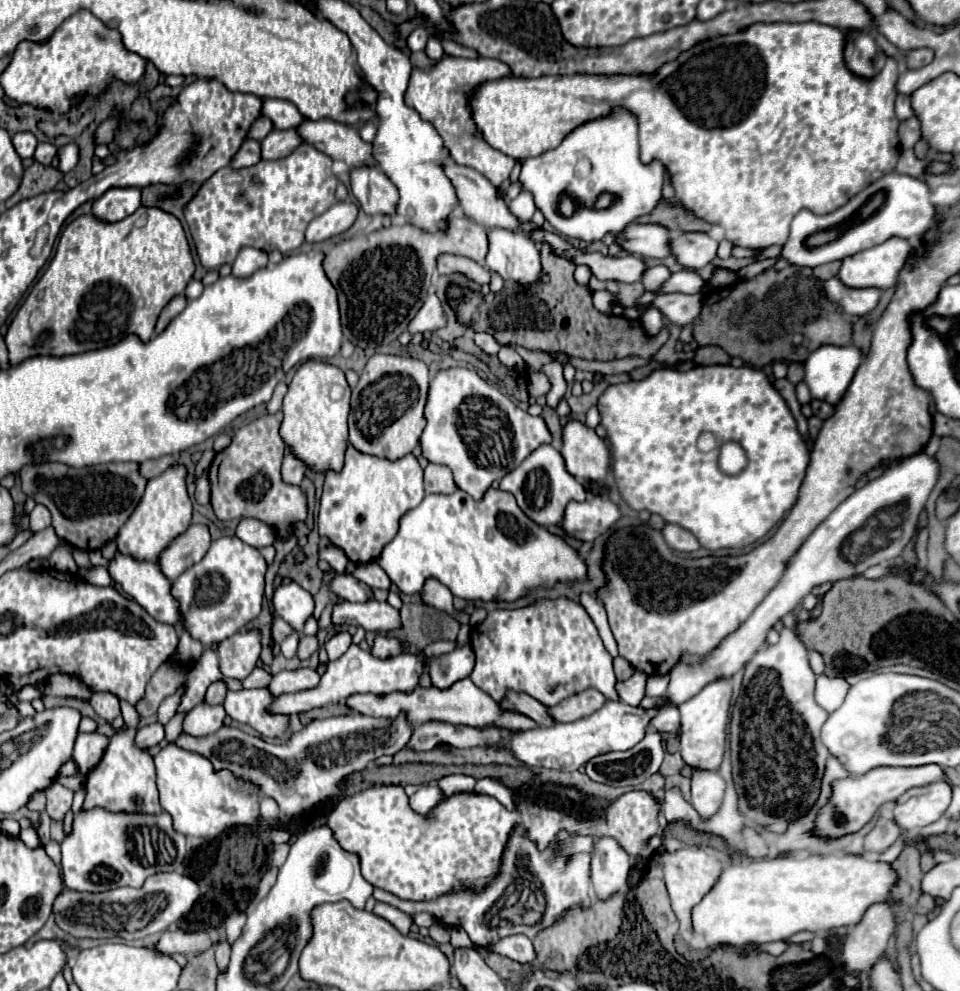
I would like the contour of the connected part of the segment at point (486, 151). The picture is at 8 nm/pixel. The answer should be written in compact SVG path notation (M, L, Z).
M448 55L440 63L436 63L430 73L424 73L418 67L414 67L406 90L406 105L416 109L424 121L434 125L434 129L440 133L440 137L444 141L444 147L448 149L450 159L460 165L468 165L468 167L476 169L488 181L492 181L492 185L496 185L496 187L500 187L510 177L510 171L512 171L516 159L492 149L488 143L484 143L478 137L476 127L470 117L470 109L466 105L466 95L470 89L474 89L482 81L500 79L500 77L508 77L508 75L510 75L510 69L502 61L482 59L482 57L464 59L464 57Z

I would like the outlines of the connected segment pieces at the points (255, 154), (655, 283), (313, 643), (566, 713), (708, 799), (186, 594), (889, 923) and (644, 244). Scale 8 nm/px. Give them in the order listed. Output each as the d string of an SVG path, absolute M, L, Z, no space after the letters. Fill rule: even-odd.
M248 139L248 141L244 141L242 149L236 153L236 157L232 161L232 167L234 169L244 169L244 167L252 167L252 165L256 165L260 161L262 161L262 157L260 157L260 141Z
M658 265L658 267L648 267L644 271L644 277L642 277L642 285L646 287L646 291L652 291L656 293L660 289L660 285L670 277L670 271L664 267L664 265Z
M300 635L300 643L298 643L298 657L300 659L308 659L318 647L318 639L316 637L306 637L306 635Z
M586 689L582 693L576 693L576 695L564 699L560 705L552 707L550 713L560 723L576 721L576 719L588 717L594 711L598 711L604 705L604 701L606 701L606 697L602 693L598 693L596 689Z
M696 769L692 773L692 805L700 817L710 817L718 811L724 797L724 779L716 771Z
M222 537L212 541L204 559L186 569L172 583L172 597L180 601L180 613L184 613L184 629L192 639L204 647L220 643L234 635L248 621L252 621L262 609L264 597L264 573L266 561L258 549L246 545L238 537Z
M888 901L870 905L862 921L848 933L842 961L850 971L868 971L886 951L896 929L896 917Z
M630 225L620 233L622 237L618 243L628 253L642 255L642 257L656 257L664 259L672 255L672 249L668 249L668 241L672 241L672 231L664 229L664 225Z

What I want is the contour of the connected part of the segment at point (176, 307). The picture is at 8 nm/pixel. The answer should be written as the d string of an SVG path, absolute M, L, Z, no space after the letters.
M176 295L166 307L164 307L164 311L160 313L160 317L158 317L158 323L156 323L156 333L160 333L162 329L166 329L166 325L176 317L176 315L180 315L182 311L184 311L184 307L186 307L186 297L184 295Z

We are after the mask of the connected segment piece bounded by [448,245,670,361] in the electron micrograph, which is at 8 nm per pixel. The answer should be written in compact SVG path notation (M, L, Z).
M548 245L542 247L542 269L542 277L536 283L508 283L500 293L490 293L488 297L468 289L450 287L450 305L456 309L460 321L470 323L476 331L494 335L500 345L522 345L530 351L562 351L580 359L614 361L632 355L648 359L666 343L670 335L666 327L650 337L640 323L596 311L592 305L592 289L574 281L576 267L566 259L552 255Z

